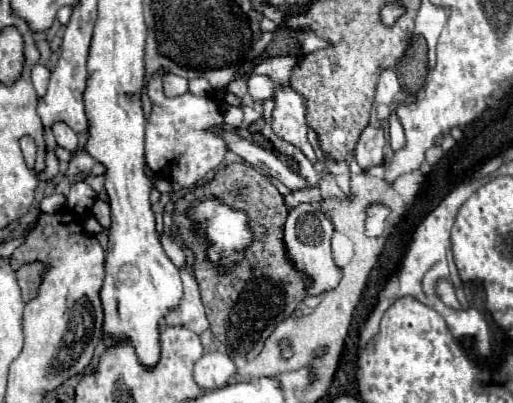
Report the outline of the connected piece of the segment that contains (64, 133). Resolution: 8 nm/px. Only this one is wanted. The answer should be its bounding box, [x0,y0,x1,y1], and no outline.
[53,123,79,151]

